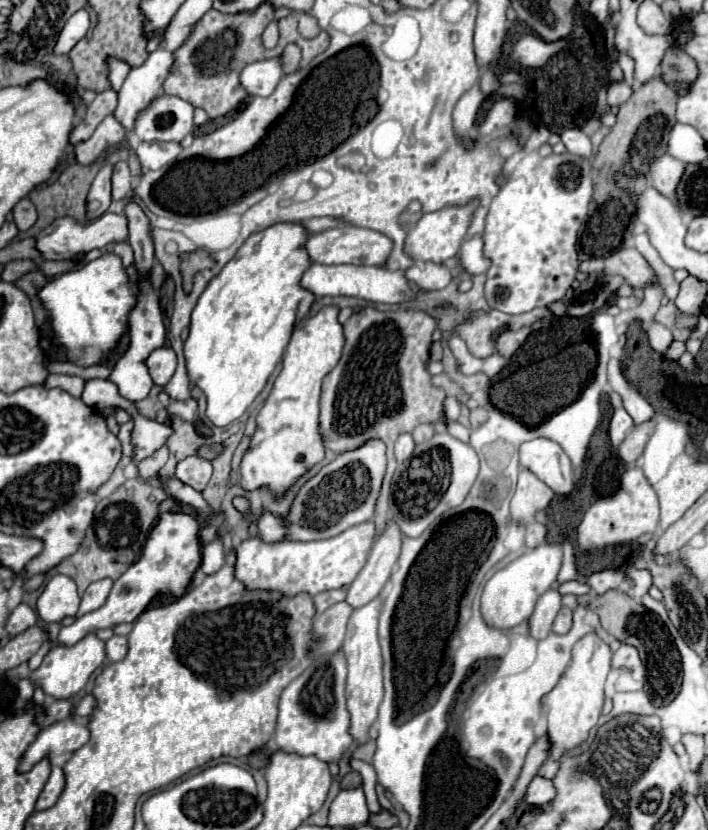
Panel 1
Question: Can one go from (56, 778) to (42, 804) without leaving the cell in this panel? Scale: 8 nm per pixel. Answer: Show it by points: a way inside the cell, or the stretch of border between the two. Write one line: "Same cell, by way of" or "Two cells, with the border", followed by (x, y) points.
Same cell, by way of (53, 795)

